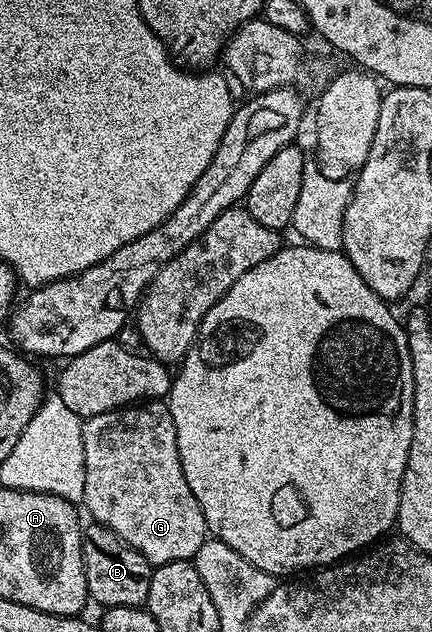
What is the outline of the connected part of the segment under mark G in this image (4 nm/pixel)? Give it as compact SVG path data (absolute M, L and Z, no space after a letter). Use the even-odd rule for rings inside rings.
M163 400L137 403L123 409L115 409L109 413L87 418L84 421L84 430L82 431L82 451L86 467L86 487L84 488L82 505L83 508L88 508L88 513L92 516L89 518L95 524L104 525L110 531L114 531L114 535L118 535L127 545L138 550L154 567L175 561L192 561L195 558L198 547L202 547L202 543L209 540L210 530L202 515L202 507L198 503L198 499L194 499L194 491L190 491L190 483L186 483L186 475L182 471L182 463L178 455L178 439L176 438L174 419Z

